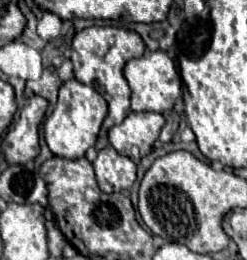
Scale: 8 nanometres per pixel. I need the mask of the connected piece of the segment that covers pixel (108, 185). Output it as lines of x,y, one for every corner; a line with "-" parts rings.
111,146
99,150
93,168
97,174
99,188
107,194
129,190
137,178
137,168
133,160
115,152
115,148

